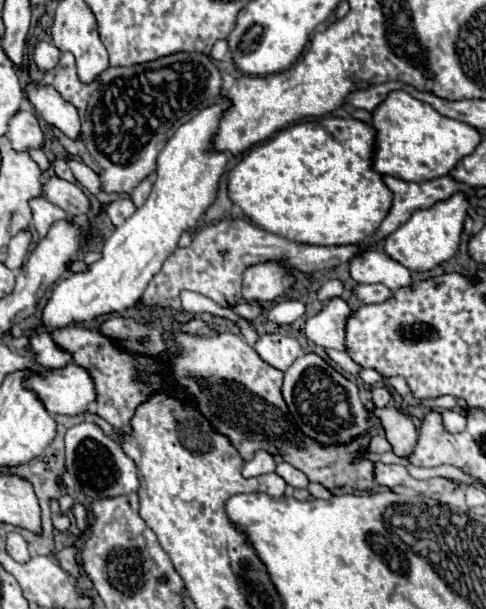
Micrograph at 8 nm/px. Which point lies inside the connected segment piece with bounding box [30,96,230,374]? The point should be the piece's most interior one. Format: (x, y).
(189, 168)

